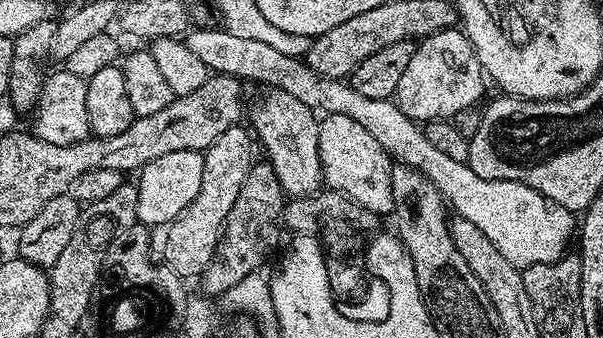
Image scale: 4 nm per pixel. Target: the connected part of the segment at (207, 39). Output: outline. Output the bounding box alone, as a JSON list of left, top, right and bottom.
[185,26,577,269]

